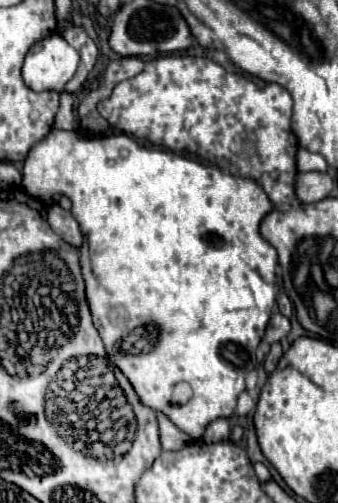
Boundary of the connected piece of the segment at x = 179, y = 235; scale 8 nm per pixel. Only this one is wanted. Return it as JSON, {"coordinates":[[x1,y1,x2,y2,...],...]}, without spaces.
{"coordinates":[[53,128,33,150,29,152,23,166,23,190,45,202,51,200,53,194,65,194,71,202,71,214,81,226,83,238,87,240,89,255,81,255,80,266,85,280,85,293,93,324,105,344,109,360,125,374,125,378,135,388,143,406,163,412,179,430,189,434,191,438,201,438,203,430,209,422,217,418,229,418,235,412,237,396,245,390,245,376,257,368,255,350,263,338,265,326,275,308,275,266,277,252,271,244,267,244,259,234,259,224,267,212,271,212,271,202,263,188,249,180,221,172,215,166,203,166,195,160,177,156,169,150,151,150,139,146,127,134,111,134,109,138,83,138,77,132,57,130]]}

